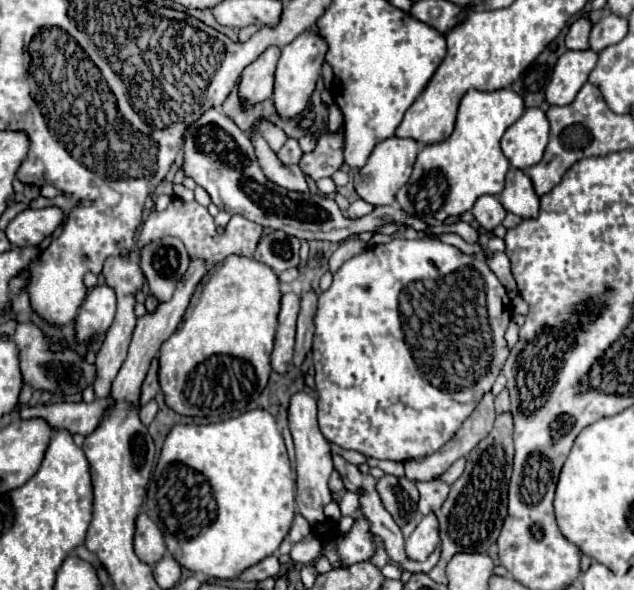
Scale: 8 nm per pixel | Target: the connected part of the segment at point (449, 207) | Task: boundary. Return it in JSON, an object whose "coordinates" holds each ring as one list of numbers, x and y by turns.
{"coordinates":[[509,87,493,93,469,89,461,99,451,137,443,143,423,147,423,151,417,155,411,181,395,195,401,209,415,217,445,221,447,217,457,217,469,211,481,195,499,195,509,171,509,161,501,153,499,141,505,129,511,127,523,115,523,111,523,99]]}

